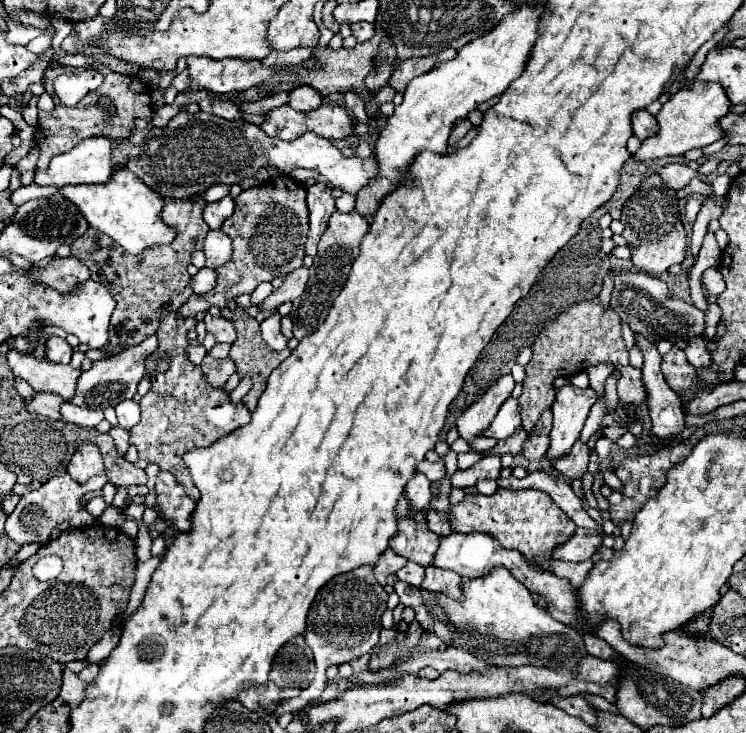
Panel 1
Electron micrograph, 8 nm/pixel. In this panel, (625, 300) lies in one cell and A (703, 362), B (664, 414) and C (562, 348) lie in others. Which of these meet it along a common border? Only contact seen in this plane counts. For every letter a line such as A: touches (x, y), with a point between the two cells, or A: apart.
A: touches (695, 336)
B: touches (646, 339)
C: touches (616, 313)

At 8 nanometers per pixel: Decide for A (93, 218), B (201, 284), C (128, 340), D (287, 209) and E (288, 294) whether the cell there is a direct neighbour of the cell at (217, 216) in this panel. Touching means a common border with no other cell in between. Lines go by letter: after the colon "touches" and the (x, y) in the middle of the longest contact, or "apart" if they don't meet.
A: apart
B: apart
C: touches (203, 218)
D: touches (230, 215)
E: apart

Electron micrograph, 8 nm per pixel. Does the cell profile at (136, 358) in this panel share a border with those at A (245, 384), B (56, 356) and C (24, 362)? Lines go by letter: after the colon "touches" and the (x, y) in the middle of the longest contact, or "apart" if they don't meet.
A: apart
B: apart
C: touches (75, 385)

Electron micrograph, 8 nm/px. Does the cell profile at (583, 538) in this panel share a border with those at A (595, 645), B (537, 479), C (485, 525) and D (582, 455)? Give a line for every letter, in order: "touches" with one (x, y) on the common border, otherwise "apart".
A: apart
B: touches (587, 528)
C: touches (561, 542)
D: apart

